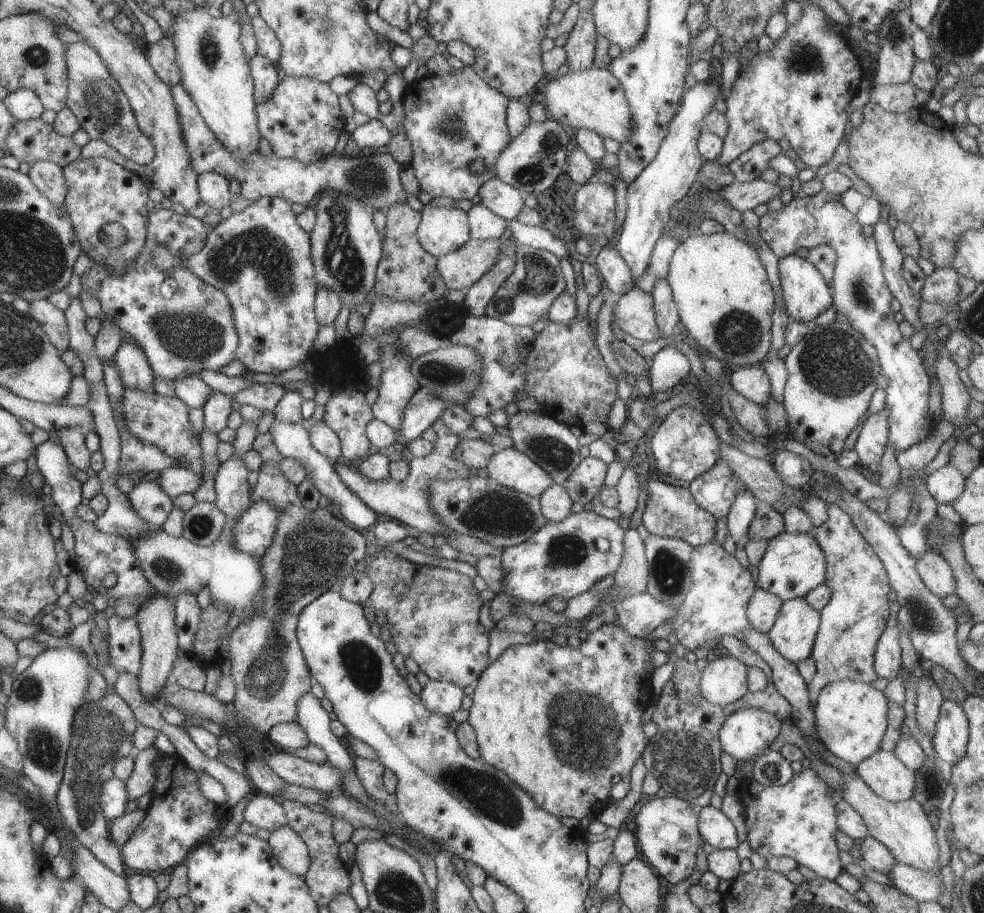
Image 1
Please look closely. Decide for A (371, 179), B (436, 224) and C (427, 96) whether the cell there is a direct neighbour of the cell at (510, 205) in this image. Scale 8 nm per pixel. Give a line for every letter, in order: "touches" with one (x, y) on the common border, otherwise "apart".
A: apart
B: apart
C: touches (483, 182)

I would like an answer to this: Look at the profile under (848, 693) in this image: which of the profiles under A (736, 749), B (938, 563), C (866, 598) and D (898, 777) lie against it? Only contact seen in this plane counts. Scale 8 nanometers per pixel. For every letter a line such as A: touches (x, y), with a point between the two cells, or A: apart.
A: apart
B: apart
C: touches (838, 680)
D: touches (867, 756)

